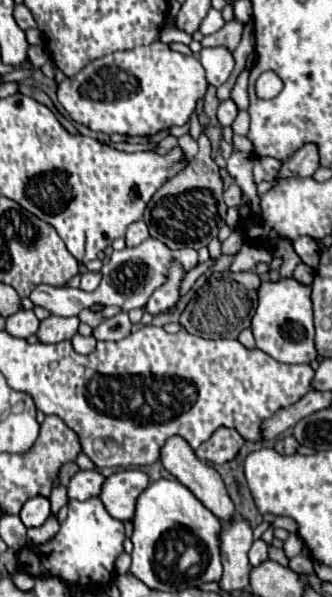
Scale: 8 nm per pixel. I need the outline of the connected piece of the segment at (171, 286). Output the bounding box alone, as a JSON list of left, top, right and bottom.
[146,280,178,314]

